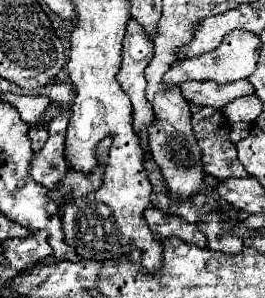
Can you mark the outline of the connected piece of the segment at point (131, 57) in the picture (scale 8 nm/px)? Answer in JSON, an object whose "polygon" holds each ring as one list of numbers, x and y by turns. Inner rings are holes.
{"polygon":[[129,18,127,32,123,38,123,66,117,80,133,104,133,128,147,132,151,124,151,104,145,98,145,74,143,70,153,58,153,42,145,28]]}

